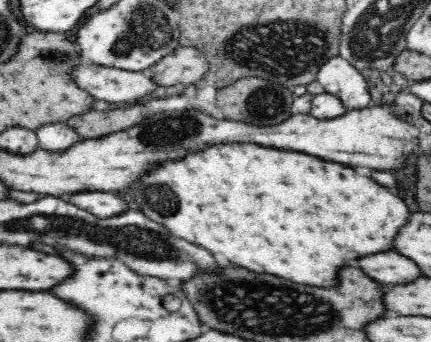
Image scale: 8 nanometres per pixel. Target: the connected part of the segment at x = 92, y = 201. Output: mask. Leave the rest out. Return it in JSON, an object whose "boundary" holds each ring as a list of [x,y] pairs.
{"boundary":[[[112,192],[76,193],[66,196],[66,199],[100,218],[120,215],[131,209],[126,199]]]}

